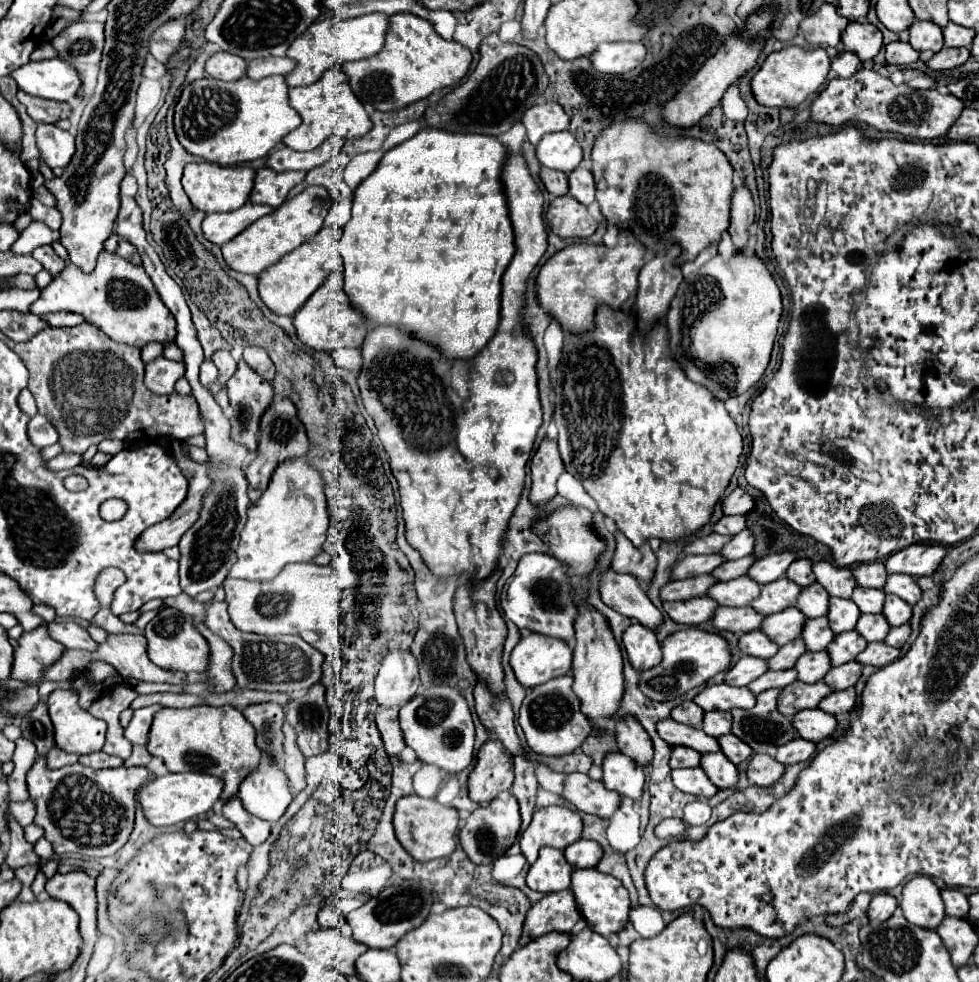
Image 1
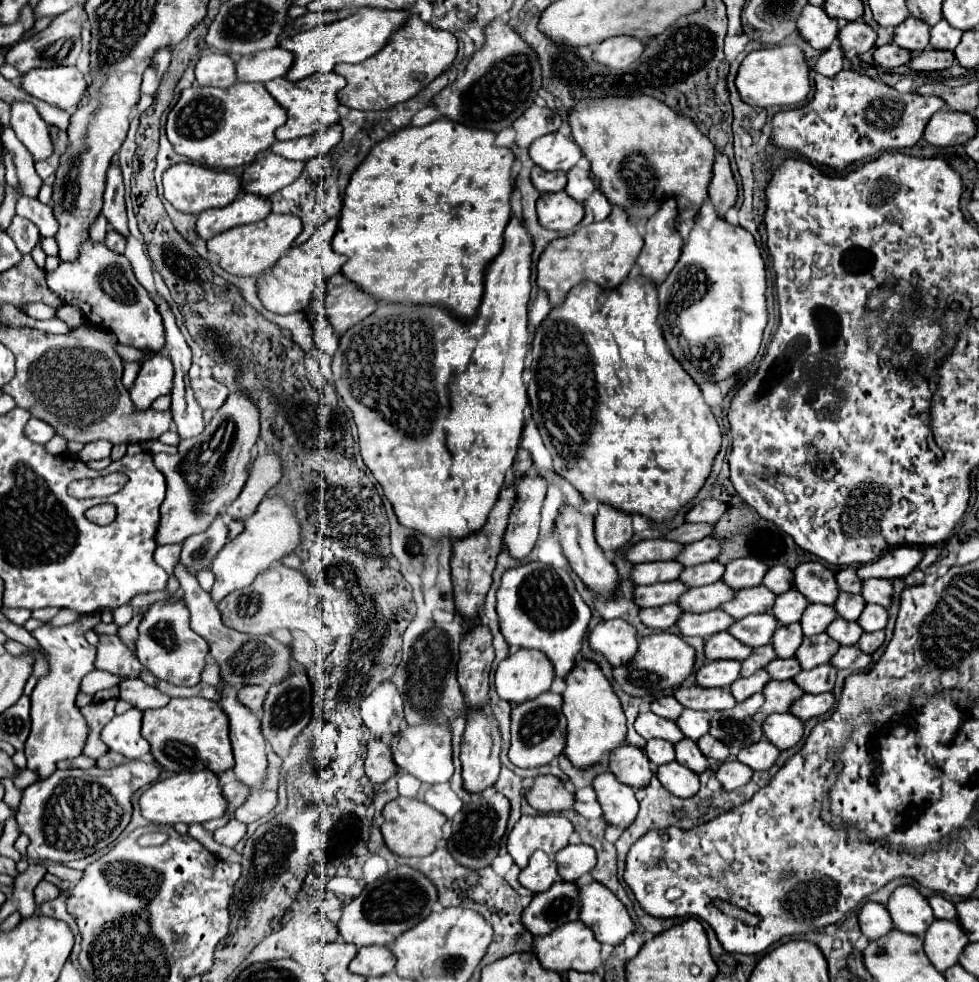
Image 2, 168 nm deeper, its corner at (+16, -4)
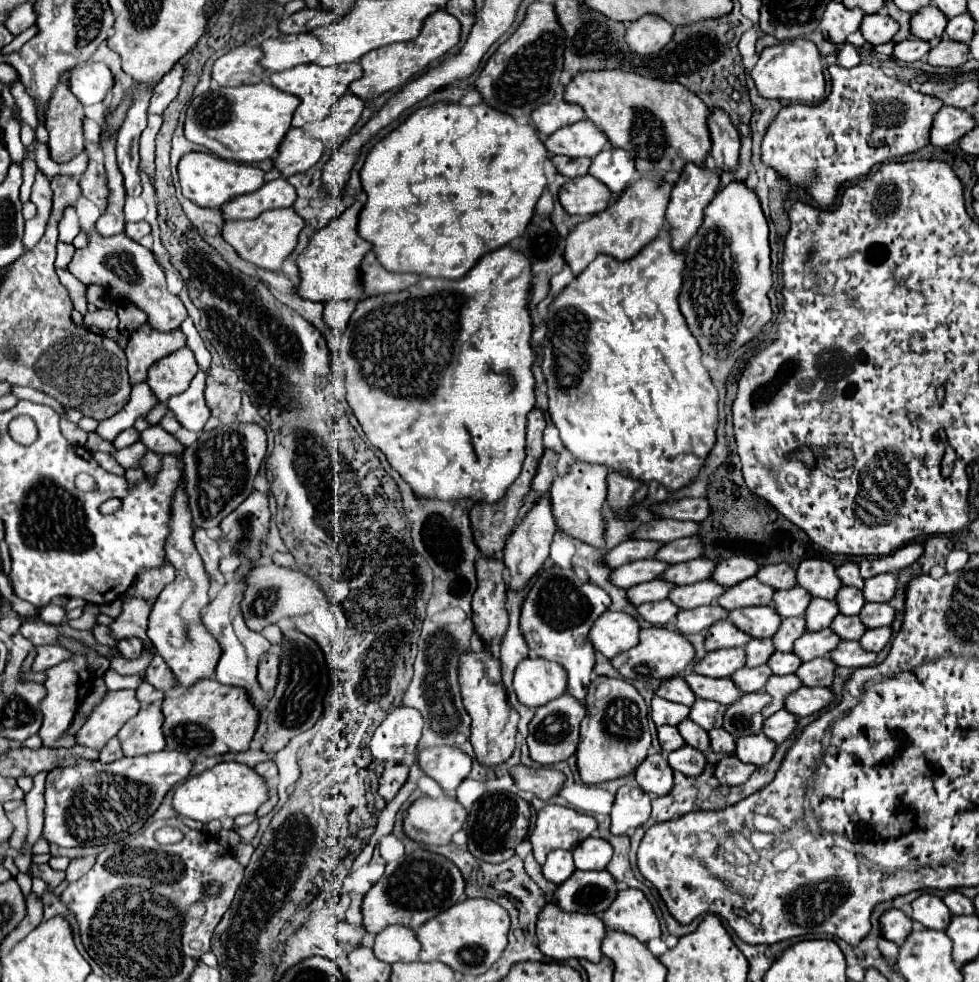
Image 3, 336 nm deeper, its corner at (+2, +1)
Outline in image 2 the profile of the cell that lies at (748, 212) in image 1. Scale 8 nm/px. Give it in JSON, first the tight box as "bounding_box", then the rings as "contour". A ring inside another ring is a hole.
{"bounding_box":[708,153,738,219],"contour":[[[716,153],[714,177],[712,177],[708,193],[710,193],[710,199],[714,203],[716,215],[720,219],[724,219],[728,209],[732,209],[736,205],[736,199],[738,199],[738,187],[736,187],[736,181],[732,177],[732,171],[730,171],[726,155]]]}

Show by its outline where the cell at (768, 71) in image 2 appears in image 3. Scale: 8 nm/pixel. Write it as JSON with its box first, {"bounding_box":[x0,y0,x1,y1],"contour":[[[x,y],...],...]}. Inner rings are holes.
{"bounding_box":[750,38,824,104],"contour":[[[806,38],[784,40],[776,46],[764,48],[750,74],[756,82],[758,92],[764,98],[794,100],[794,102],[804,102],[804,104],[816,104],[824,98],[824,74],[822,74],[820,54],[818,54],[816,44]]]}

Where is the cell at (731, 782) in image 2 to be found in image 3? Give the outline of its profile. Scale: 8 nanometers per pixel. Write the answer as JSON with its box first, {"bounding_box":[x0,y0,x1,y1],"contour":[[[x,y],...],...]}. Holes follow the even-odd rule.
{"bounding_box":[714,756,756,786],"contour":[[[726,756],[716,764],[714,776],[722,786],[738,786],[738,784],[744,784],[754,770],[756,766],[744,764],[736,756]]]}

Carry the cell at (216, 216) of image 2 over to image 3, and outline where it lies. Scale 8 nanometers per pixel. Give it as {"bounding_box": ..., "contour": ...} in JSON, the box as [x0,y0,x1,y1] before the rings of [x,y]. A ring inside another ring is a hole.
{"bounding_box":[222,180,296,220],"contour":[[[272,180],[266,182],[260,190],[242,194],[222,206],[222,218],[224,220],[252,220],[260,216],[266,210],[272,208],[288,208],[296,200],[296,190],[294,186],[284,180]]]}

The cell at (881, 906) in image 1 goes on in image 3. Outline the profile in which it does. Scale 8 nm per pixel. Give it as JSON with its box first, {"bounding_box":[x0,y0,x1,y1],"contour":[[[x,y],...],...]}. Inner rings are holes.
{"bounding_box":[880,910,912,946],"contour":[[[888,910],[882,914],[880,918],[880,928],[882,928],[882,936],[898,946],[902,946],[902,940],[908,938],[908,934],[912,932],[912,918],[908,918],[902,910]]]}

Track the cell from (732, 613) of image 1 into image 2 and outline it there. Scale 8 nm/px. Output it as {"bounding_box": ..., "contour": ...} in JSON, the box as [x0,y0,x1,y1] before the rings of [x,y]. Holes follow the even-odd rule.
{"bounding_box":[678,609,736,639],"contour":[[[714,609],[708,613],[682,613],[678,619],[678,627],[682,635],[700,635],[704,639],[726,631],[736,619],[732,619],[722,609]]]}

